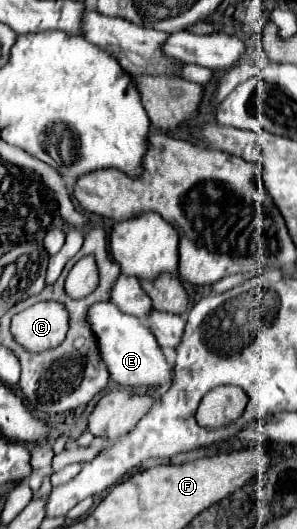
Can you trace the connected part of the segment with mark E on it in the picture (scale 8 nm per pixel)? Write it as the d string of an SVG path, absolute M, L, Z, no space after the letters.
M100 302L90 308L88 320L90 320L92 332L100 340L102 358L108 364L110 378L116 384L130 386L130 388L156 388L164 392L174 382L172 364L162 354L156 342L156 336L150 332L150 328L140 318L122 312L112 302Z

